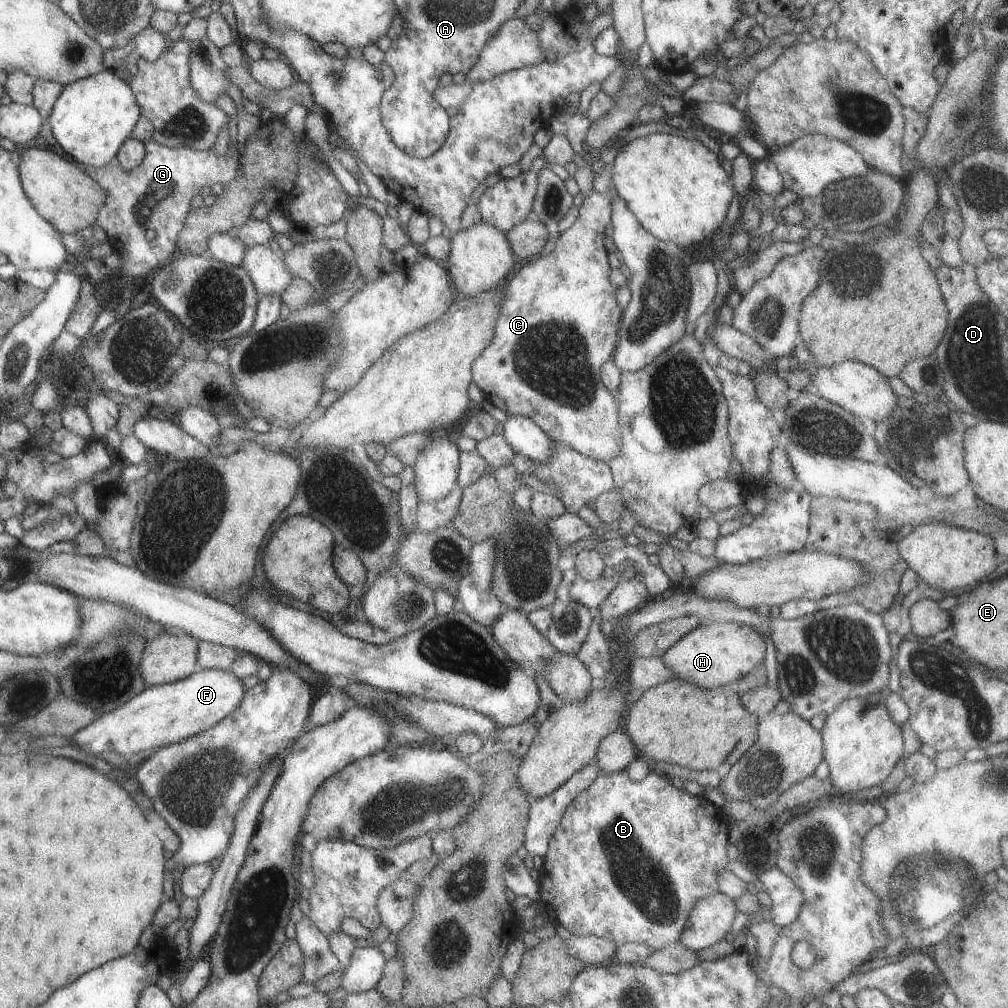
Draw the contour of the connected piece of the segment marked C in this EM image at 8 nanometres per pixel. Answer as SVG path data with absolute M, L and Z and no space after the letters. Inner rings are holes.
M586 164L583 168L578 168L573 177L581 190L580 197L582 204L579 206L579 213L576 220L564 231L556 241L556 247L550 254L538 257L526 262L518 264L513 274L505 286L503 299L499 302L499 315L495 322L495 331L491 343L482 351L471 366L471 375L474 384L480 387L484 393L485 401L500 408L510 415L520 415L531 418L544 432L554 441L560 441L567 444L570 448L576 450L580 454L604 461L606 464L610 459L617 457L621 453L621 428L619 425L619 416L617 404L614 395L603 385L599 370L601 366L613 357L616 350L618 331L621 329L621 318L623 309L616 304L617 289L610 280L610 263L608 263L608 251L604 245L604 230L611 221L611 198L606 193L597 193L592 188L592 182L596 173L592 173L592 168Z

